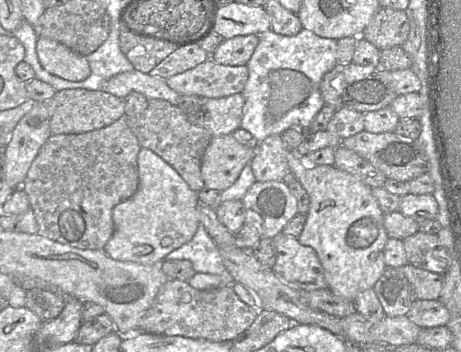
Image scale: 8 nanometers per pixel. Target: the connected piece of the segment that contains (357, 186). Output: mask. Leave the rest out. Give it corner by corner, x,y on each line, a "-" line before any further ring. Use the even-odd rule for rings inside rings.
287,150
286,159
290,173
302,184
310,197
306,222
297,240
302,245
311,246
317,253
324,270
327,288
337,296
354,301
360,292
372,289
385,270
383,251
389,237
383,225
384,213
371,188
350,173
335,165
309,165
295,151

